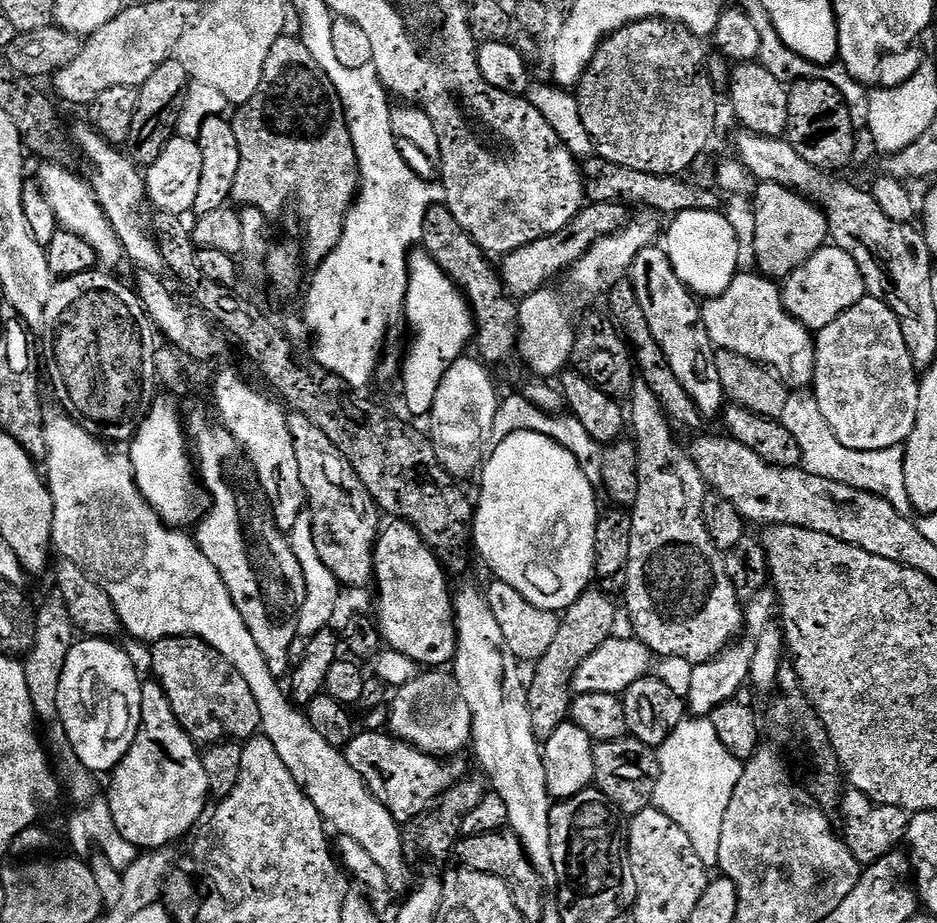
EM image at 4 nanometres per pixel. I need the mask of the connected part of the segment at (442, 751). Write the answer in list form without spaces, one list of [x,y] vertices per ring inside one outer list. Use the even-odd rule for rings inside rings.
[[[424,670],[406,682],[401,688],[395,689],[390,700],[388,725],[391,735],[398,740],[405,740],[408,744],[415,745],[423,752],[429,752],[437,758],[452,758],[455,752],[460,752],[464,747],[472,744],[472,711],[460,689],[460,683],[455,675],[448,670]]]

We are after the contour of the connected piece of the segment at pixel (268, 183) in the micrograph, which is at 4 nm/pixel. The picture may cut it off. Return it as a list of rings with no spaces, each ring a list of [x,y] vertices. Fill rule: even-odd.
[[[285,34],[274,42],[274,46],[270,46],[270,55],[266,57],[266,66],[262,70],[262,82],[254,98],[239,105],[235,112],[232,129],[240,146],[240,166],[238,178],[234,180],[232,200],[245,209],[257,208],[268,218],[278,215],[291,200],[296,200],[300,228],[304,231],[303,259],[307,263],[309,260],[312,266],[319,266],[338,246],[348,221],[348,211],[357,201],[361,189],[354,142],[350,138],[348,119],[335,86],[300,36]]]

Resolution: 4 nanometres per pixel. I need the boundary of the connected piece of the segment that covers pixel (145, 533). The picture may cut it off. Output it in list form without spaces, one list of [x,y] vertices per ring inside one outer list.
[[[56,416],[53,420],[51,417],[46,424],[46,483],[54,502],[52,543],[55,551],[60,551],[59,555],[63,559],[73,560],[78,566],[82,566],[104,587],[118,610],[123,631],[129,632],[134,639],[155,642],[171,636],[196,636],[230,661],[240,671],[242,678],[246,678],[246,686],[254,690],[254,702],[258,702],[263,735],[274,742],[278,758],[286,762],[286,770],[294,774],[298,786],[310,798],[310,802],[314,802],[316,809],[331,827],[333,824],[341,832],[341,837],[357,840],[378,866],[382,866],[389,878],[395,877],[395,872],[404,868],[404,836],[400,833],[403,832],[401,825],[396,823],[386,806],[382,806],[382,802],[374,799],[354,766],[346,762],[343,751],[330,746],[330,742],[326,742],[326,738],[322,738],[322,734],[314,730],[307,715],[292,703],[285,685],[284,688],[280,685],[281,681],[270,670],[262,650],[258,650],[258,642],[254,642],[254,634],[250,634],[218,570],[214,570],[210,558],[202,554],[199,544],[187,531],[165,524],[164,519],[152,508],[136,484],[131,459],[127,455],[119,456],[116,452],[108,452],[109,445],[105,441],[93,435],[83,423],[69,416]]]

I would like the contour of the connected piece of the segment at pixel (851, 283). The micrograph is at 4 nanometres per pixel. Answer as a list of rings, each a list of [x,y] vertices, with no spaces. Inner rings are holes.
[[[835,246],[820,248],[798,270],[794,270],[783,281],[782,295],[784,308],[800,324],[804,324],[813,333],[818,333],[830,322],[834,322],[850,306],[863,300],[866,295],[864,279],[858,270],[858,262],[850,258],[844,249]]]

